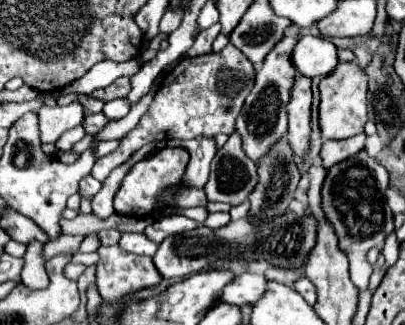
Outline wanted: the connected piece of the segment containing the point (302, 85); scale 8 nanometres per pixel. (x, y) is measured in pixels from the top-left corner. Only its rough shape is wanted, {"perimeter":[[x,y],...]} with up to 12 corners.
{"perimeter":[[299,75],[289,99],[287,141],[295,157],[309,147],[311,79]]}

